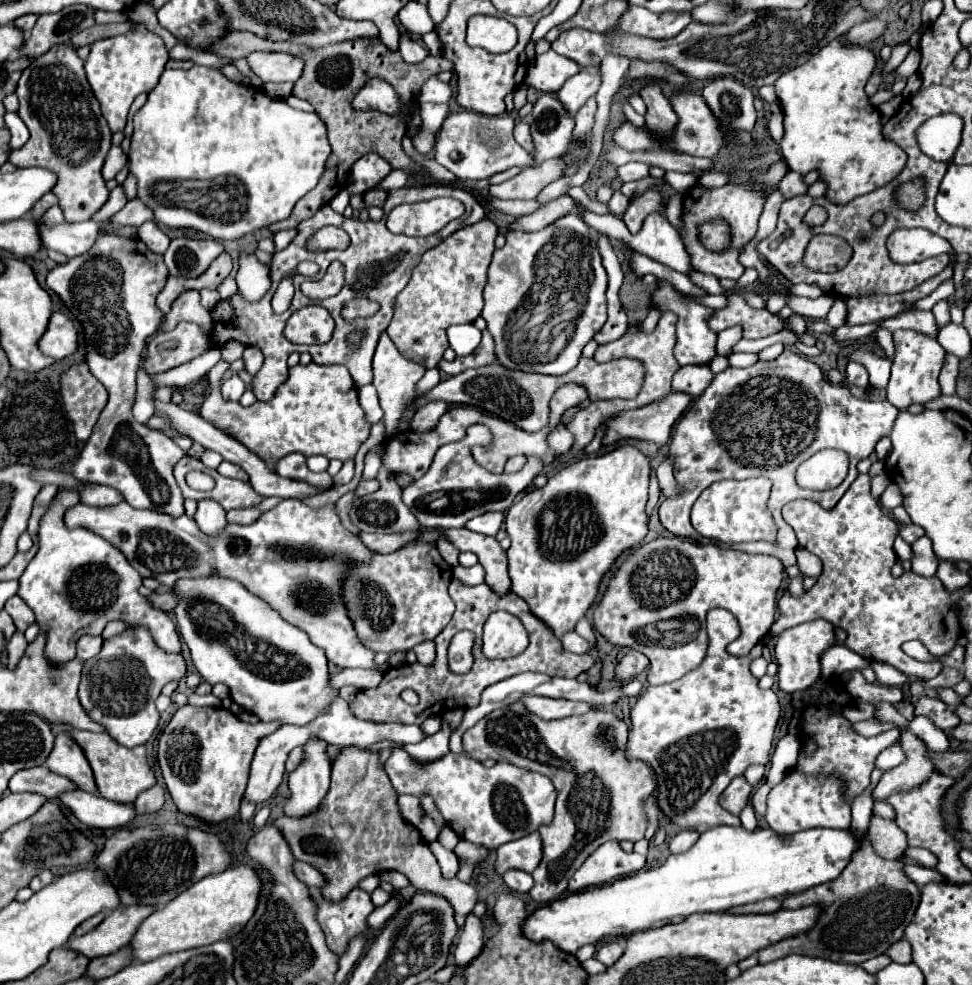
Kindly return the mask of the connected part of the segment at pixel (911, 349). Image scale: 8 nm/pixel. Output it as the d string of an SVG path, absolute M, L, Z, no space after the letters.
M896 330L893 333L894 360L892 360L892 376L890 384L886 388L886 398L890 404L894 404L898 410L906 410L916 400L924 402L924 376L926 368L934 368L936 376L944 364L944 348L938 344L936 338L926 336L911 330Z

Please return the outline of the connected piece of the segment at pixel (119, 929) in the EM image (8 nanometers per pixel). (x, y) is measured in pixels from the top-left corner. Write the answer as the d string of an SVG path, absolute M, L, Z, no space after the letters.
M118 906L104 922L88 932L86 936L72 938L66 946L78 948L84 956L104 956L110 952L118 952L120 948L128 946L138 930L138 926L154 912L154 906Z

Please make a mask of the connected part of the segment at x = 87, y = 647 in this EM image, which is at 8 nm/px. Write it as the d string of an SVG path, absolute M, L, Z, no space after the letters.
M82 636L78 640L78 658L82 662L94 658L100 652L100 646L102 646L102 638L100 636Z

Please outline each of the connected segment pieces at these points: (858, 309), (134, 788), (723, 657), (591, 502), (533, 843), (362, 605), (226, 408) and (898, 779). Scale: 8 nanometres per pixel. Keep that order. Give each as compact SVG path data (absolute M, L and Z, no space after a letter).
M946 266L938 276L930 278L924 284L920 284L918 288L902 292L902 294L848 298L848 308L850 308L848 324L866 324L866 322L874 322L880 318L896 316L902 310L906 310L908 306L912 306L916 300L932 294L944 280L950 280L950 278L952 278L952 268Z
M52 726L54 734L58 732L74 732L74 740L78 740L78 744L82 744L82 750L86 752L86 758L90 760L90 766L94 770L94 778L96 778L96 786L100 796L106 796L108 800L118 800L118 802L134 802L136 796L146 790L152 788L156 784L154 772L148 766L146 760L146 748L144 746L136 746L136 748L126 748L120 746L112 736L108 734L94 734L94 732L84 732L84 730L76 730L70 726Z
M714 608L708 612L708 638L710 638L710 644L708 644L708 654L704 658L704 662L694 668L692 672L688 672L686 676L682 676L680 680L672 682L672 684L662 684L662 686L648 686L640 696L638 696L638 702L636 706L632 708L630 712L630 720L632 720L632 726L630 726L630 732L628 732L628 742L626 742L626 756L630 756L630 760L642 760L646 764L652 766L652 770L656 772L656 780L658 780L658 804L662 808L662 812L680 828L680 830L696 830L696 832L704 832L706 828L714 828L718 824L730 824L730 826L738 826L740 820L726 812L720 804L718 804L718 796L726 790L726 786L736 778L736 776L742 776L744 770L750 766L750 764L768 764L770 760L770 748L772 748L772 738L774 738L774 730L776 730L776 722L778 722L778 716L780 716L780 704L778 704L778 696L774 694L774 690L762 690L758 686L758 680L752 676L750 672L750 662L758 656L762 656L762 646L754 646L750 650L748 656L742 656L742 658L734 658L726 652L726 644L730 644L736 636L738 636L740 628L738 628L738 622L734 620L734 616L722 608Z
M622 444L602 456L580 458L548 478L546 486L534 488L522 496L506 512L506 530L512 540L508 554L508 572L512 580L512 592L522 596L534 616L554 628L560 638L564 632L574 630L576 622L592 608L598 588L626 550L642 544L648 534L646 526L646 502L650 482L650 460L638 448Z
M538 832L530 836L518 838L514 842L506 842L496 850L496 872L502 874L510 868L518 868L524 872L534 872L534 868L542 860L542 838Z
M412 542L392 554L376 554L370 564L350 572L344 582L348 616L354 620L358 638L376 652L412 650L424 640L434 640L454 614L448 596L452 566L440 556L434 542Z
M220 360L208 373L212 392L200 408L200 414L210 424L226 430L246 448L262 456L274 470L274 460L290 452L302 452L304 456L326 456L328 460L338 458L342 462L356 456L360 444L370 436L372 424L366 420L364 410L358 402L358 386L350 372L336 364L314 364L290 368L288 380L276 390L270 402L256 402L250 408L242 408L239 402L222 400L221 378L230 364Z
M902 730L900 746L906 754L906 760L882 774L878 786L874 788L874 800L884 800L890 794L906 792L922 784L922 780L926 780L926 776L934 772L934 764L926 758L928 748L924 746L922 740L918 740L908 730Z

